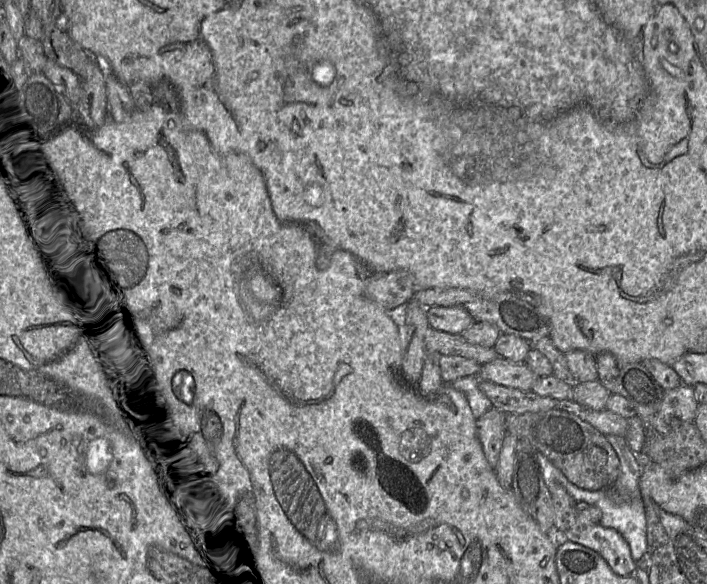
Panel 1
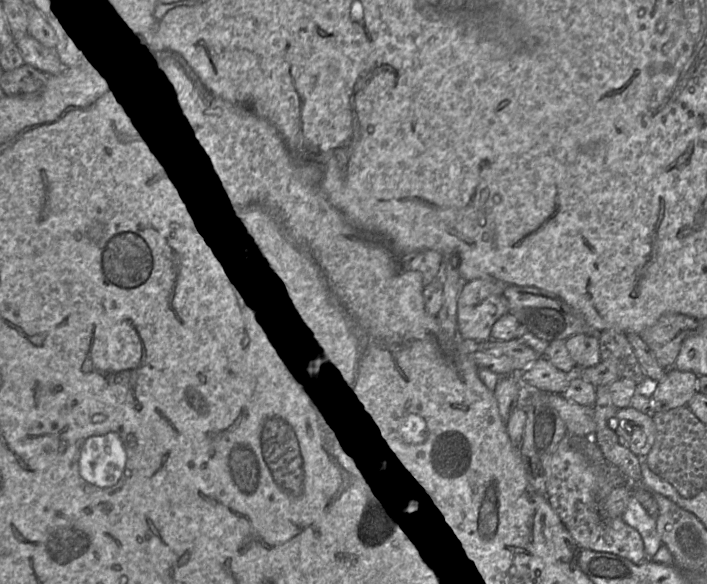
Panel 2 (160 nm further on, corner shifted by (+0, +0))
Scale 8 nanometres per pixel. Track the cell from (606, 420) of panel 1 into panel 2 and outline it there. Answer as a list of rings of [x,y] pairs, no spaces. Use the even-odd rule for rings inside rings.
[[[634,408],[619,409],[615,416],[615,433],[619,444],[642,459],[651,450],[656,436],[653,416],[646,415]]]

